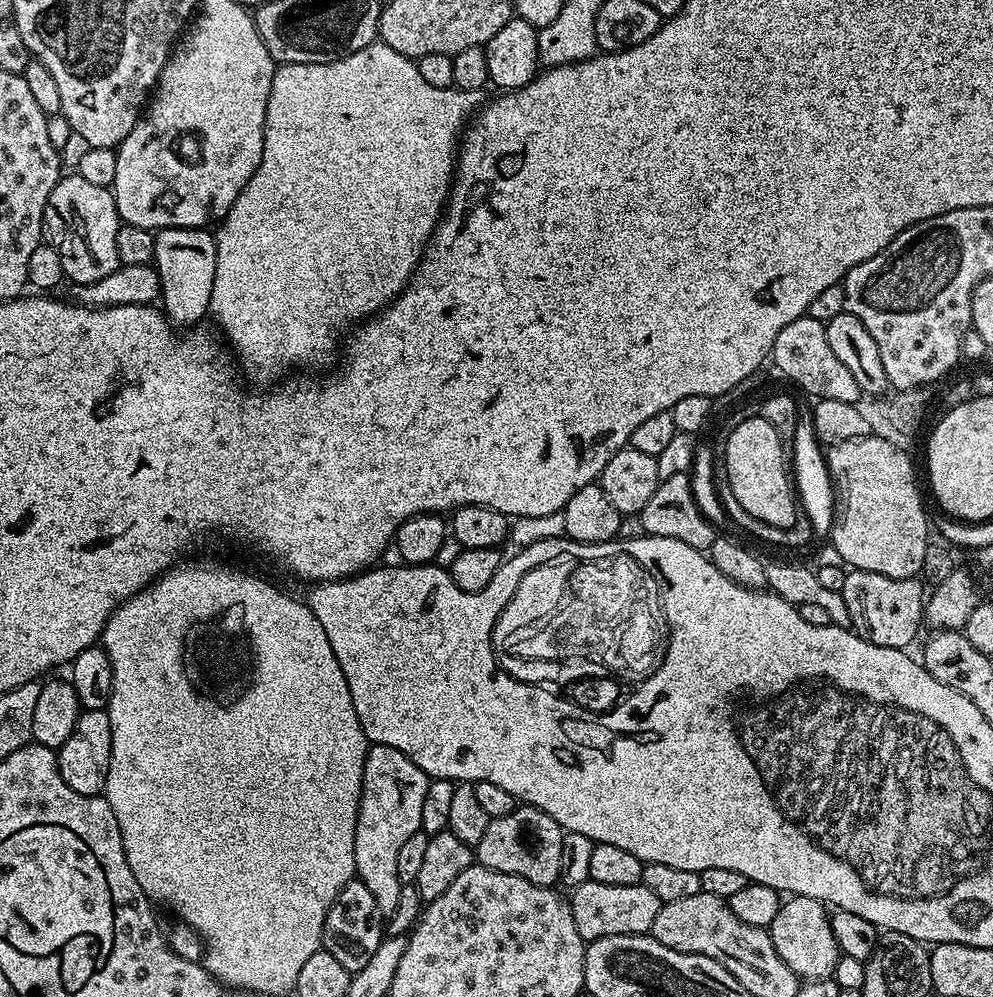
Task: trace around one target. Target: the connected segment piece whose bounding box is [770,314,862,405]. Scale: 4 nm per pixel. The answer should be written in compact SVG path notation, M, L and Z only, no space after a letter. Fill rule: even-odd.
M807 314L799 316L790 326L786 326L778 334L778 338L772 347L771 363L776 363L776 368L788 380L793 380L804 392L809 392L812 398L816 400L825 400L826 398L835 398L838 402L850 402L859 405L862 400L862 393L858 382L854 382L850 370L846 370L845 364L834 355L834 350L830 350L830 342L826 342L826 330L822 322L810 318Z

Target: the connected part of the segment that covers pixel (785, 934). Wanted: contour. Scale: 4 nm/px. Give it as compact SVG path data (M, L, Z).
M805 896L785 899L778 914L774 914L770 931L774 950L778 950L778 958L782 958L782 962L786 962L786 966L794 970L794 974L799 976L801 981L832 979L842 953L834 938L829 913L819 900Z

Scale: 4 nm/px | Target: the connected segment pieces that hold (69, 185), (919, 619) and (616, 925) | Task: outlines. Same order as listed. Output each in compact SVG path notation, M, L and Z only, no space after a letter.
M78 174L61 175L46 202L44 232L47 243L58 250L64 275L73 285L93 284L120 267L118 230L121 223L111 188L93 186Z
M866 570L845 571L844 585L839 594L850 614L851 631L874 646L907 649L907 644L919 634L920 624L925 623L926 588L924 592L920 582L915 576L886 578L886 574Z
M589 879L571 889L570 903L574 927L585 942L607 936L642 936L651 933L661 905L658 894L653 894L644 884L605 886L602 882Z

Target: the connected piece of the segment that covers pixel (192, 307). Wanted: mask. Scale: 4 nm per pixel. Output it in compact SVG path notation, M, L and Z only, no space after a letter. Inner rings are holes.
M161 228L155 233L154 267L160 279L162 311L169 324L180 330L188 330L209 315L210 294L216 277L216 237L208 228Z

